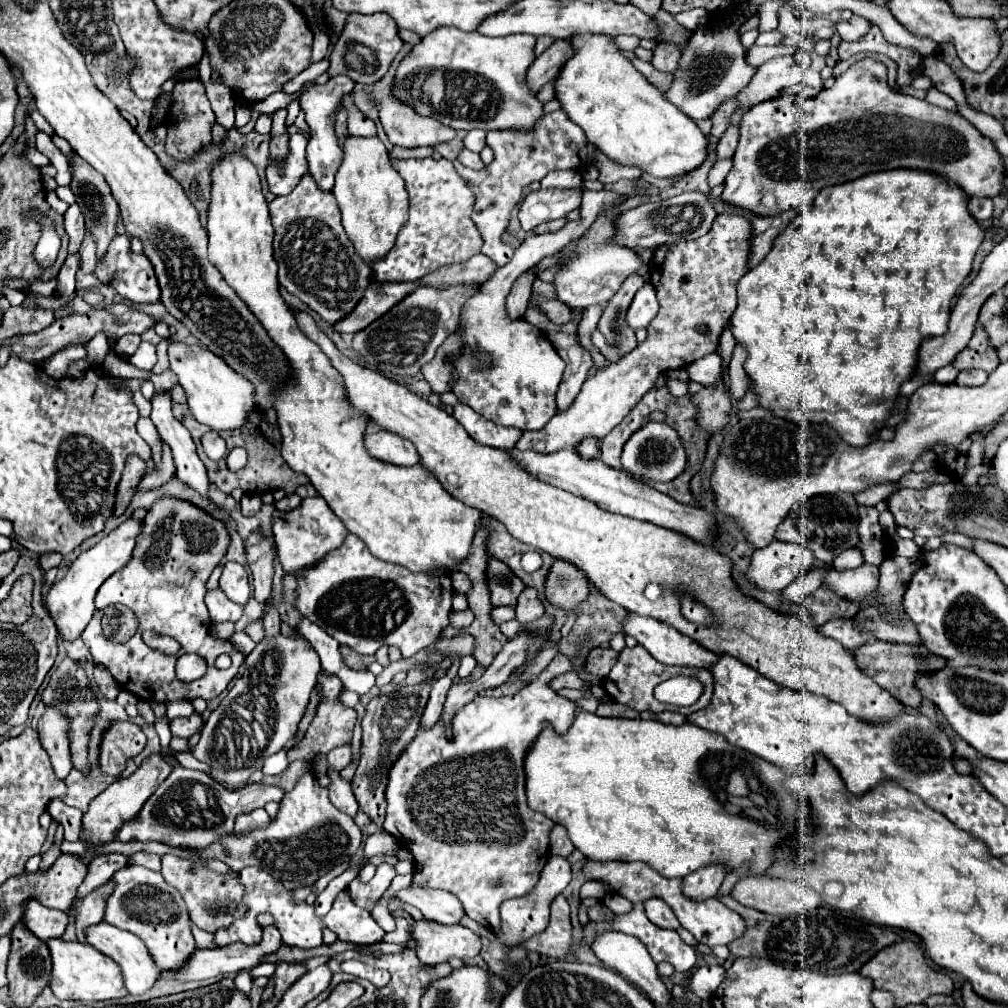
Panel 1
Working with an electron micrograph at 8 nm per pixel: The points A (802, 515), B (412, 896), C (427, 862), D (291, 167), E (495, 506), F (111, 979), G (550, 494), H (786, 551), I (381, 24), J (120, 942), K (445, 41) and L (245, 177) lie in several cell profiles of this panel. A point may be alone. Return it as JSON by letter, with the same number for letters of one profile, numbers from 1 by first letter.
{"A":1,"B":2,"C":3,"D":4,"E":5,"F":6,"G":5,"H":7,"I":8,"J":9,"K":10,"L":11}

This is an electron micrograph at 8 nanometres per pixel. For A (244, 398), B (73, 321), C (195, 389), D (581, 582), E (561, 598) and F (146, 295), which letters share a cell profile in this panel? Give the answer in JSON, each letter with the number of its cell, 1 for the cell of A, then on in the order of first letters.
{"A":1,"B":2,"C":1,"D":3,"E":3,"F":4}

